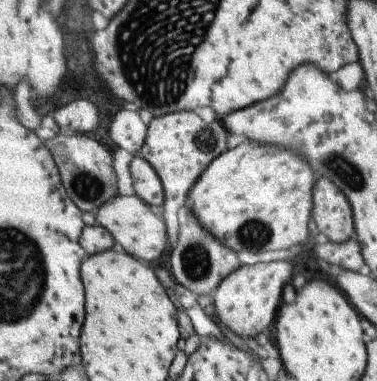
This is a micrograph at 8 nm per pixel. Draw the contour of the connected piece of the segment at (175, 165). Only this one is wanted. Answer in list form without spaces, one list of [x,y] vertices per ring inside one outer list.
[[[180,111],[154,117],[147,130],[147,140],[141,150],[141,156],[148,159],[159,171],[163,179],[166,202],[163,208],[162,221],[166,224],[168,242],[172,249],[177,246],[180,232],[180,210],[189,206],[189,194],[195,184],[202,178],[211,162],[226,152],[228,146],[227,127],[222,120],[206,124],[196,112]]]

